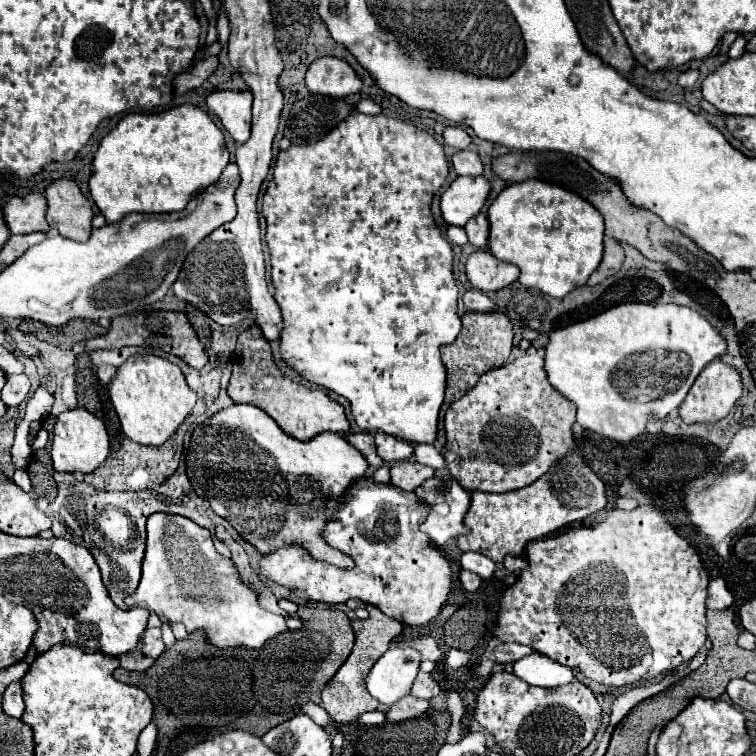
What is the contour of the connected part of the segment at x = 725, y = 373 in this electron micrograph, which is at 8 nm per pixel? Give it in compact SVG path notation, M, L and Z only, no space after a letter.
M720 359L708 363L704 367L704 371L698 375L696 383L692 385L692 391L688 391L688 399L684 399L684 403L680 405L678 413L682 417L684 423L714 423L724 419L730 409L734 407L734 403L740 399L742 395L742 381L740 375L734 367L722 363Z

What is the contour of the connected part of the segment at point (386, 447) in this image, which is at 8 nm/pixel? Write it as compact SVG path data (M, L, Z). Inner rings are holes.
M376 433L376 449L384 461L402 461L414 455L414 445L388 433Z

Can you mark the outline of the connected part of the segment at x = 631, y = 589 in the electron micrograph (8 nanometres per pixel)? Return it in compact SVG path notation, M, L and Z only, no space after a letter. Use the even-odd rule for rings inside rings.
M638 505L632 511L622 511L614 509L608 517L608 521L602 521L600 525L594 527L578 527L570 529L562 535L556 537L546 537L546 539L536 539L528 543L526 547L526 559L528 559L528 569L524 569L518 577L518 581L504 591L500 599L500 617L498 617L498 627L494 635L502 641L512 641L520 645L530 645L538 653L548 655L556 659L562 665L568 665L574 671L584 673L588 679L608 685L608 687L626 687L642 681L650 681L666 671L676 669L680 663L690 661L706 643L706 587L708 587L708 573L702 567L702 561L696 553L696 549L676 533L676 529L664 519L664 515L654 507L654 505Z

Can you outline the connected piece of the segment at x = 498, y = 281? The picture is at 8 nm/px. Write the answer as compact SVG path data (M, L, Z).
M478 249L468 257L464 271L466 271L468 281L476 289L486 291L486 293L504 289L518 279L516 265L502 263L502 261L494 259L490 251L484 251L484 249Z

